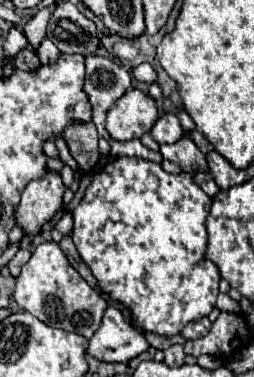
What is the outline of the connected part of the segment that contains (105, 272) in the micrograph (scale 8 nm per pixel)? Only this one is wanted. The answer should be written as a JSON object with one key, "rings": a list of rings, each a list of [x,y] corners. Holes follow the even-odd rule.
{"rings":[[[117,157],[95,175],[79,207],[73,211],[75,227],[71,239],[81,261],[97,279],[99,291],[107,293],[111,301],[117,301],[129,309],[137,331],[171,337],[179,335],[187,323],[207,317],[213,311],[215,299],[219,295],[219,269],[205,259],[205,219],[209,211],[211,197],[203,193],[191,173],[171,175],[165,173],[157,163],[137,157]],[[149,175],[159,177],[157,191],[149,191],[145,187]]]}

